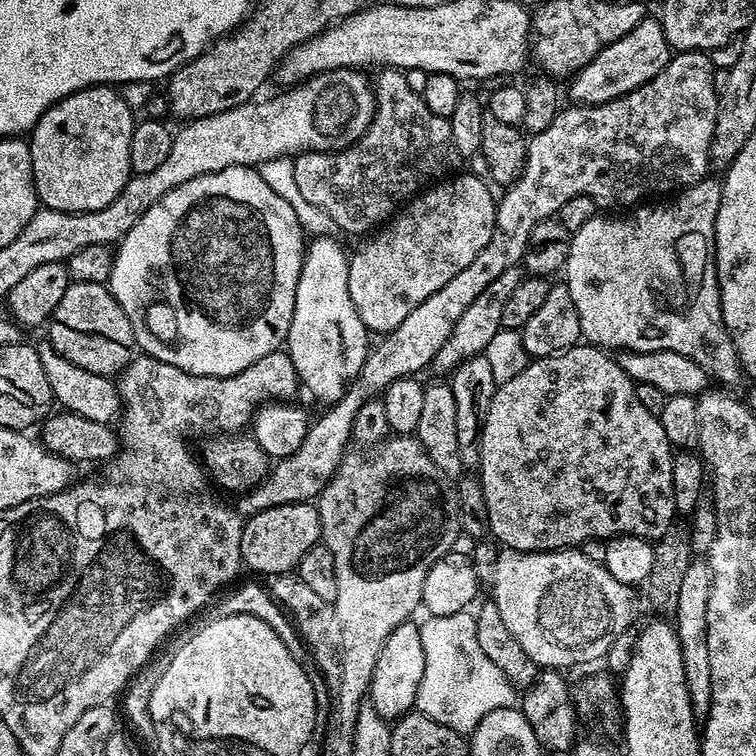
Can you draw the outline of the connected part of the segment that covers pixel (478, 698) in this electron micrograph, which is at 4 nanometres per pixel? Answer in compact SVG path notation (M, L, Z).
M465 610L449 616L428 616L420 624L422 650L426 654L426 666L422 682L418 686L415 711L442 722L461 734L470 734L490 714L499 708L513 707L517 689L502 674L490 658L478 646L476 617Z

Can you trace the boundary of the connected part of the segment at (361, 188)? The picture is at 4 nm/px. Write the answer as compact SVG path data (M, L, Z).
M385 68L375 74L376 113L360 141L341 152L302 152L292 160L295 185L302 194L303 203L307 207L324 210L341 233L368 234L379 229L385 222L391 221L417 194L455 173L456 163L461 163L462 160L450 134L448 117L434 114L434 110L426 106L423 95L417 89L416 92L412 89L411 82L404 77L407 75L401 69Z

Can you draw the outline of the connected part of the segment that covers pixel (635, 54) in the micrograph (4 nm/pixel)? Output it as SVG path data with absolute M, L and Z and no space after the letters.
M645 18L638 22L638 26L634 26L634 30L630 30L630 34L603 48L581 72L571 77L572 96L576 99L573 101L583 106L617 100L619 96L630 94L654 79L671 62L673 55L674 49L666 42L659 19Z

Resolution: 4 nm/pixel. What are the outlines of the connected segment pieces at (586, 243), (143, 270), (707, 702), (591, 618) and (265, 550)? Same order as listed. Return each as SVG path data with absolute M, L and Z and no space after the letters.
M705 178L699 184L695 184L693 188L683 189L679 194L673 195L669 199L672 200L669 204L649 203L647 206L637 207L624 215L597 214L594 218L590 218L590 222L586 222L586 226L582 226L582 230L572 233L572 245L570 246L568 261L564 263L562 269L562 280L563 283L567 284L570 296L577 307L578 322L581 323L580 335L587 343L595 344L605 350L616 348L615 350L623 350L625 352L674 350L674 354L682 354L686 358L698 362L698 366L702 366L702 370L706 370L715 383L716 380L720 383L717 385L728 386L724 384L736 384L739 382L740 376L742 377L742 369L740 367L740 359L736 353L736 347L726 330L724 319L722 318L722 310L720 309L720 283L716 277L714 249L716 247L716 215L720 205L722 184L719 179L712 179Z
M233 166L224 168L221 172L205 172L190 182L182 182L182 186L170 190L162 199L154 202L154 206L150 206L150 210L146 210L146 214L142 214L142 218L138 218L134 227L119 241L114 252L116 261L107 282L108 291L118 306L122 306L126 318L130 318L137 349L143 355L152 356L170 366L178 366L178 370L195 376L233 376L246 370L246 366L258 362L258 358L277 351L288 339L296 287L306 251L306 235L300 228L296 209L297 205L286 202L285 198L280 198L270 189L260 177L259 171L252 166Z
M693 559L686 570L686 578L679 588L678 606L674 613L674 627L682 646L682 664L686 670L686 684L690 690L690 702L697 718L707 717L712 705L712 679L710 678L710 646L706 643L708 622L706 610L710 606L712 567L707 559Z
M579 547L560 548L556 552L519 552L504 548L496 563L490 591L510 634L518 638L522 650L544 670L569 670L575 664L604 658L618 636L633 627L632 619L636 616L633 585L618 582L599 559L591 560Z
M315 503L283 504L244 520L240 559L256 572L271 574L273 572L291 573L299 564L302 554L310 550L321 539L320 509Z

